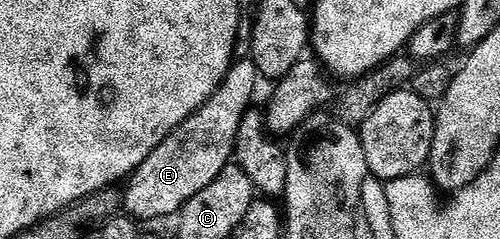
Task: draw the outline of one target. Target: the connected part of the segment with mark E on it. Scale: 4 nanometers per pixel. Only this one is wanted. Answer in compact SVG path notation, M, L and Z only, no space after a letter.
M234 62L233 66L229 68L229 78L222 81L215 94L190 119L180 123L145 158L143 165L139 165L137 170L129 176L127 180L129 188L124 188L123 191L124 214L138 221L165 219L168 215L176 216L184 203L191 201L191 197L195 197L195 193L207 189L207 185L211 185L211 181L215 181L215 177L219 177L219 173L223 173L223 169L230 166L231 160L234 158L236 134L239 133L240 122L251 109L252 103L249 102L252 101L253 94L257 91L259 79L256 70L248 62L245 63Z

